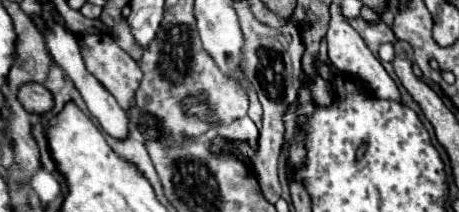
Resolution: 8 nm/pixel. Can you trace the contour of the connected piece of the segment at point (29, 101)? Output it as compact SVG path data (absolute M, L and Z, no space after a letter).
M40 83L22 85L20 93L18 93L18 101L22 103L22 107L26 111L32 111L32 113L46 113L54 105L52 93L44 85L40 85Z

